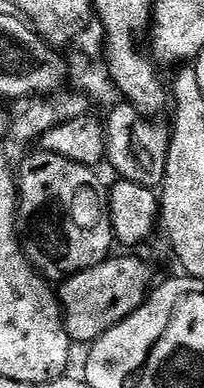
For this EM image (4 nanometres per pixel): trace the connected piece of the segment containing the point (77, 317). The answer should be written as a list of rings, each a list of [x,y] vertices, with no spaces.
[[[112,255],[97,267],[73,274],[58,286],[57,296],[63,306],[63,322],[72,342],[94,343],[117,323],[142,307],[153,288],[155,273],[147,261],[139,257]]]

